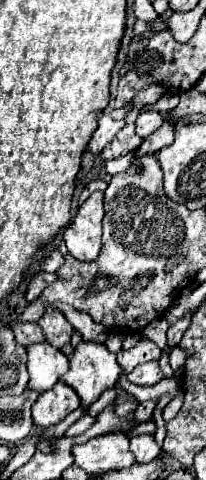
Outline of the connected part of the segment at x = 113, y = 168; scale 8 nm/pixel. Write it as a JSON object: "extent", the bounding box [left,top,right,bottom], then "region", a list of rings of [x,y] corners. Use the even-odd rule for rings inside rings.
{"extent":[105,150,137,174],"region":[[[131,150],[129,154],[125,154],[125,156],[121,156],[121,158],[115,158],[115,160],[107,160],[107,162],[105,162],[105,170],[107,170],[109,174],[117,174],[117,172],[123,172],[127,166],[131,166],[131,158],[135,156],[135,152],[137,152],[137,150]]]}

